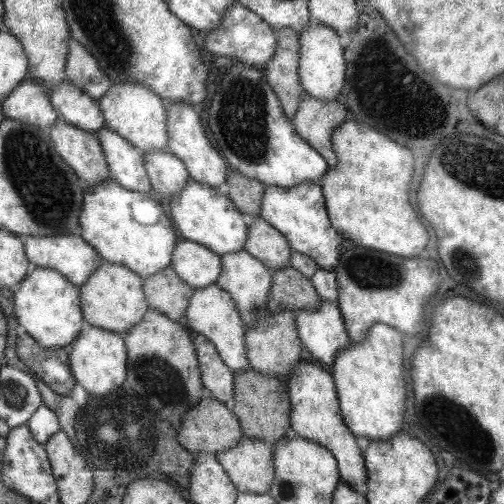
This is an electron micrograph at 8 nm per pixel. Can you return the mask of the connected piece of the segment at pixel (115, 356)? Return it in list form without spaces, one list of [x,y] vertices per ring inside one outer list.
[[[87,325],[69,345],[68,366],[77,386],[84,386],[89,395],[103,396],[109,390],[122,386],[127,379],[127,350],[121,334]]]

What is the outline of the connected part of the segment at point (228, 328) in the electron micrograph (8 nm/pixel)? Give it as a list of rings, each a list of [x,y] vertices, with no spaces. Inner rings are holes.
[[[209,284],[194,289],[193,295],[189,297],[189,304],[183,321],[195,334],[201,333],[208,337],[208,340],[215,346],[220,360],[233,372],[245,372],[248,369],[247,348],[244,344],[244,323],[240,319],[235,301],[224,289],[217,284]]]

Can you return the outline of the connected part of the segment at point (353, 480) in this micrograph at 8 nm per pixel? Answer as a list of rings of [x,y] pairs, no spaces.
[[[297,363],[288,373],[289,382],[287,385],[289,405],[289,426],[291,432],[309,441],[323,445],[340,467],[341,479],[349,486],[359,490],[365,490],[366,476],[364,458],[351,436],[352,431],[344,424],[344,418],[340,415],[339,400],[337,400],[336,384],[332,376],[325,370],[312,365],[311,363]]]

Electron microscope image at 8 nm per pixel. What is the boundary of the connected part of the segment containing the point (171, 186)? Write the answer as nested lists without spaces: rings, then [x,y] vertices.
[[[157,149],[142,153],[144,168],[148,173],[152,193],[159,195],[164,201],[169,200],[173,193],[185,187],[189,179],[188,170],[183,161],[166,149]]]

